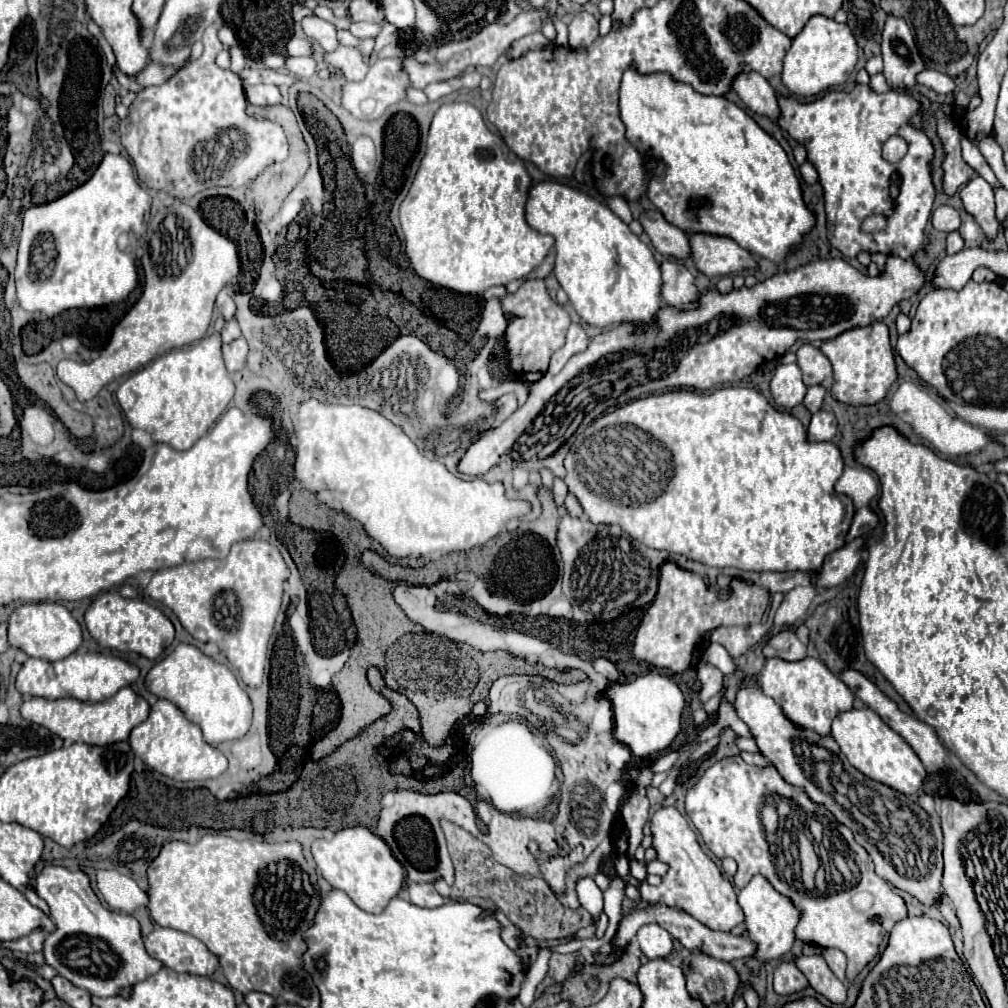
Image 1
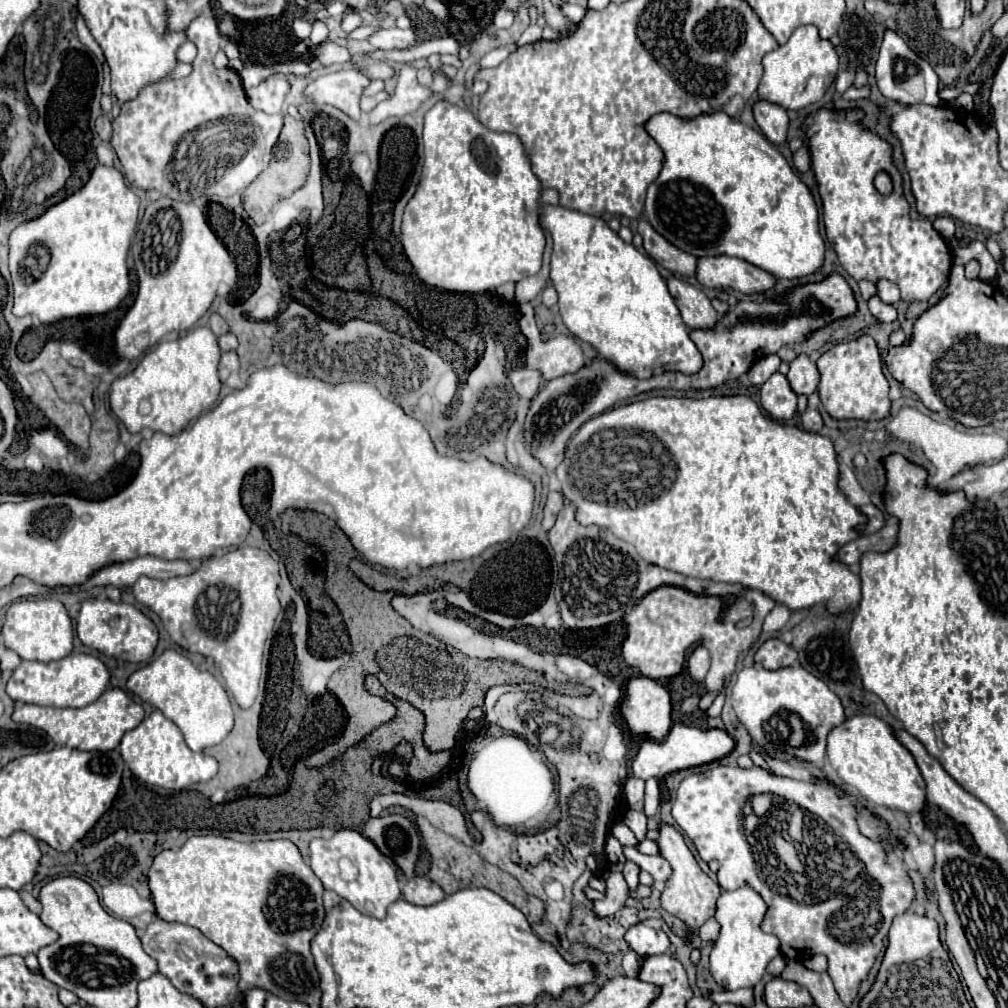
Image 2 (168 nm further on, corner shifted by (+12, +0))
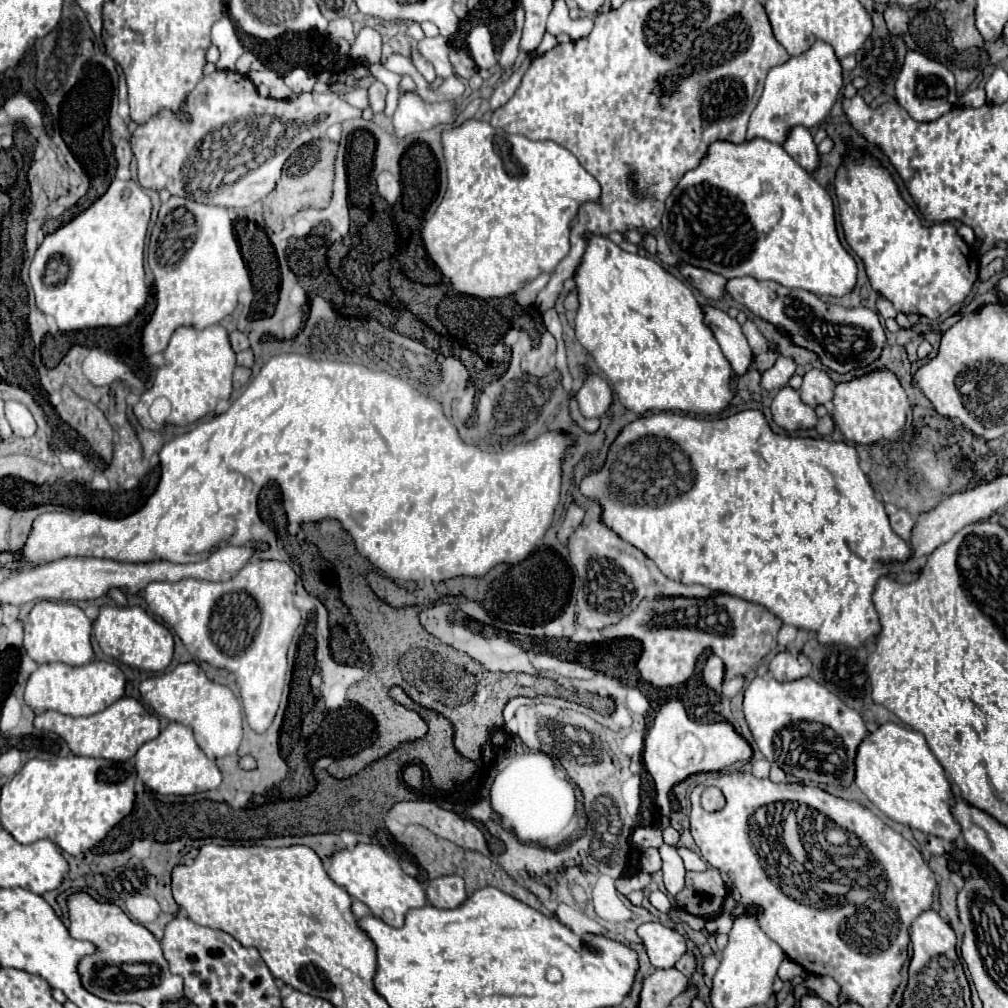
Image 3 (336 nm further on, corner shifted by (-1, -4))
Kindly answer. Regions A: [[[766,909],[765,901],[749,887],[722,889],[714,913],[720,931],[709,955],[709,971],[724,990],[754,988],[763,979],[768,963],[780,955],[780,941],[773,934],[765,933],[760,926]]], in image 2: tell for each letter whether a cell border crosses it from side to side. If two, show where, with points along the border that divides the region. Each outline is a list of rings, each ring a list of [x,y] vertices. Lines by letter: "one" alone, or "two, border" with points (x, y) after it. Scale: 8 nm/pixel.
A: one

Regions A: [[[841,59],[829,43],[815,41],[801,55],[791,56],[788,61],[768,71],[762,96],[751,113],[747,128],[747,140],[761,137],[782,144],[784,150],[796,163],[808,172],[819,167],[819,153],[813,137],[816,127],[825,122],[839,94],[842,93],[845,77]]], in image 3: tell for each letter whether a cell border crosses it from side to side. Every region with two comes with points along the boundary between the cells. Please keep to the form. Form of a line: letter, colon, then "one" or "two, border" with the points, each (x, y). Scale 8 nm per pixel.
A: two, border (811, 130), (801, 124), (796, 124), (780, 143)

